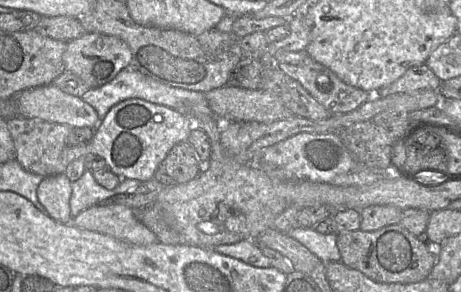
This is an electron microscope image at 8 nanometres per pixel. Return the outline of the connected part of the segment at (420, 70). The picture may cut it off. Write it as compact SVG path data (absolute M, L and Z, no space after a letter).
M422 64L408 69L397 81L384 87L374 95L387 97L406 92L439 90L441 83L442 81L434 72L426 64Z

